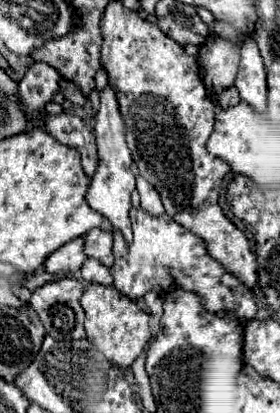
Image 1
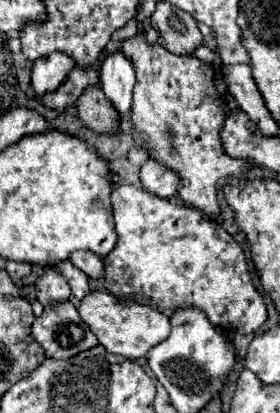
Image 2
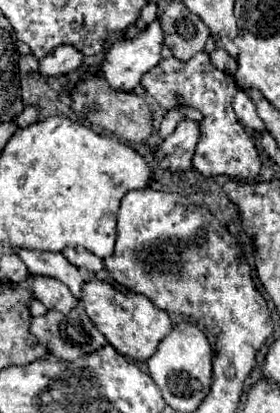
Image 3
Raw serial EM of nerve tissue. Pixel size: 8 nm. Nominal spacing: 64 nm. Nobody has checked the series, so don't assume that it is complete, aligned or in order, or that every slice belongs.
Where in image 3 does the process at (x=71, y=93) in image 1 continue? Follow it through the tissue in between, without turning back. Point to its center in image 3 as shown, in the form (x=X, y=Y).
(x=124, y=114)

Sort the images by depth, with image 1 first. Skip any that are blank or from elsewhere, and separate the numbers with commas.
1, 2, 3

